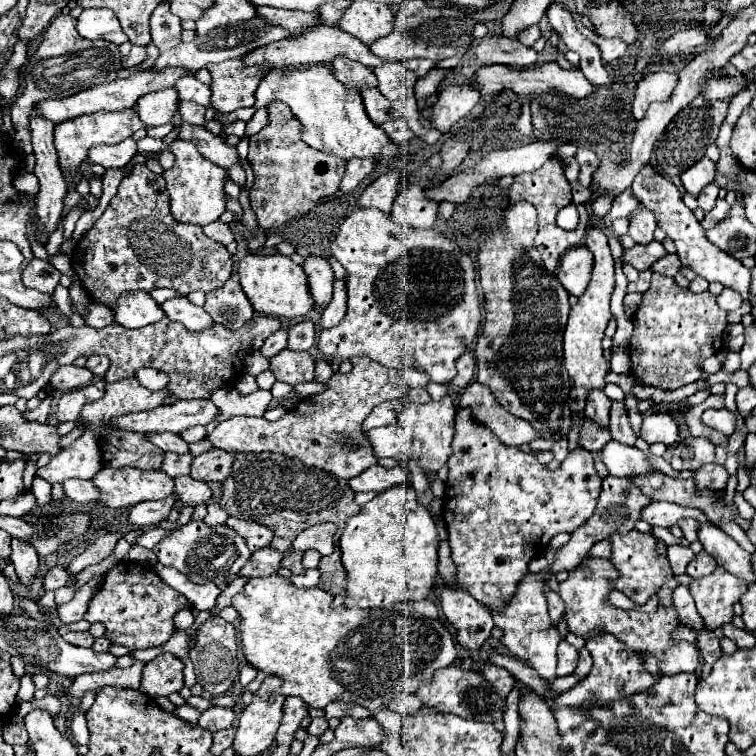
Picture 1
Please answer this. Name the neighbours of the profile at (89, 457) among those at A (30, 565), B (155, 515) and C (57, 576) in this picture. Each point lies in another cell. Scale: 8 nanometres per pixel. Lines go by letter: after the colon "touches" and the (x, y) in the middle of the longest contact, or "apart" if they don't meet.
A: apart
B: apart
C: apart

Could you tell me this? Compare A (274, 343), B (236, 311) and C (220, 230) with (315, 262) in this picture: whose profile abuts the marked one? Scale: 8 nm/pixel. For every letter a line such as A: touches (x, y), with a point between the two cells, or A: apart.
A: apart
B: apart
C: apart

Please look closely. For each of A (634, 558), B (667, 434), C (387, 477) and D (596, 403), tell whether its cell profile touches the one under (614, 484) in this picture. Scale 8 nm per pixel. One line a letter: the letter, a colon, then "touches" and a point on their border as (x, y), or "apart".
A: touches (620, 533)
B: apart
C: apart
D: apart

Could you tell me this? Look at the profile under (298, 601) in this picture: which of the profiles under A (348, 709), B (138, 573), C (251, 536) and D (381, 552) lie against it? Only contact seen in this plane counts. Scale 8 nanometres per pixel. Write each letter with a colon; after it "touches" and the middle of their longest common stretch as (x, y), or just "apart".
A: touches (349, 702)
B: apart
C: apart
D: touches (356, 607)

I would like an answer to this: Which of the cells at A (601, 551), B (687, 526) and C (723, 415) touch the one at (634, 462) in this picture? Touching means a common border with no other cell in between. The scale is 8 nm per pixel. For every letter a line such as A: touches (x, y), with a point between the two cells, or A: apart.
A: apart
B: apart
C: apart

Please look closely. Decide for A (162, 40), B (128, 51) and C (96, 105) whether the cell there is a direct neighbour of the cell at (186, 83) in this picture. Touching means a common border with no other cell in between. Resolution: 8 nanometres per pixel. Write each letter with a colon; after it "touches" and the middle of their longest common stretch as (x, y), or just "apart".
A: apart
B: apart
C: touches (181, 76)

